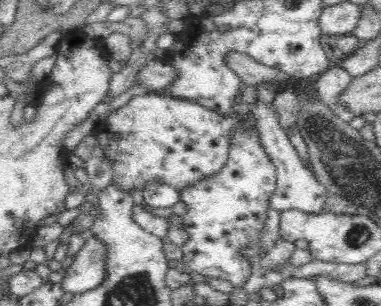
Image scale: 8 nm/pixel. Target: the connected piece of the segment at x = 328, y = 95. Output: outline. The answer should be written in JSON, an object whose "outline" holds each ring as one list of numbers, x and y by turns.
{"outline":[[338,63,328,67,324,73,319,74,316,89,320,100,342,121,350,123,356,119,354,113,339,103,339,96,350,85,352,76]]}

